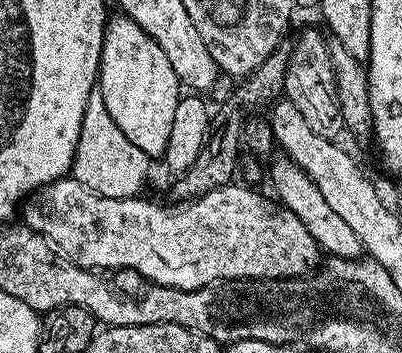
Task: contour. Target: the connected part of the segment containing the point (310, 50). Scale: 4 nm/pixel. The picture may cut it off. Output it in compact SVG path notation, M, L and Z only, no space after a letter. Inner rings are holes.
M315 29L305 30L292 44L290 63L286 69L284 96L301 112L305 123L322 137L338 138L345 126L341 115L341 105L337 96L337 83L331 65L329 44L326 36Z

